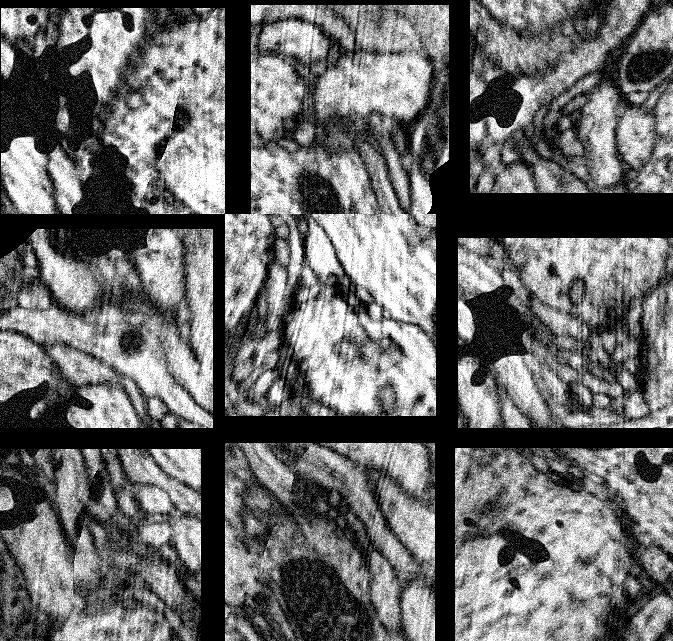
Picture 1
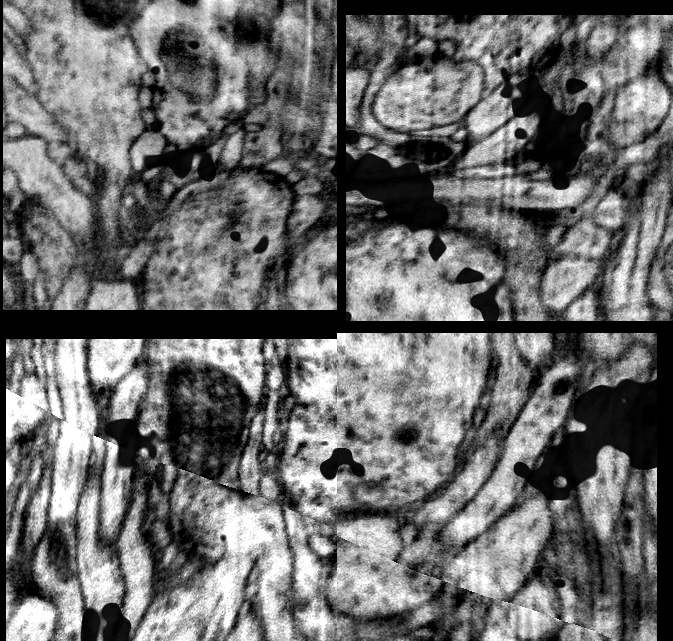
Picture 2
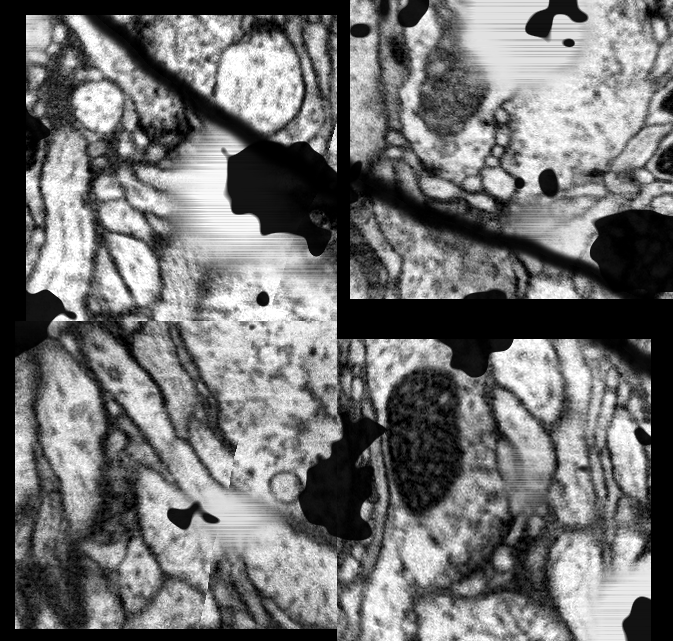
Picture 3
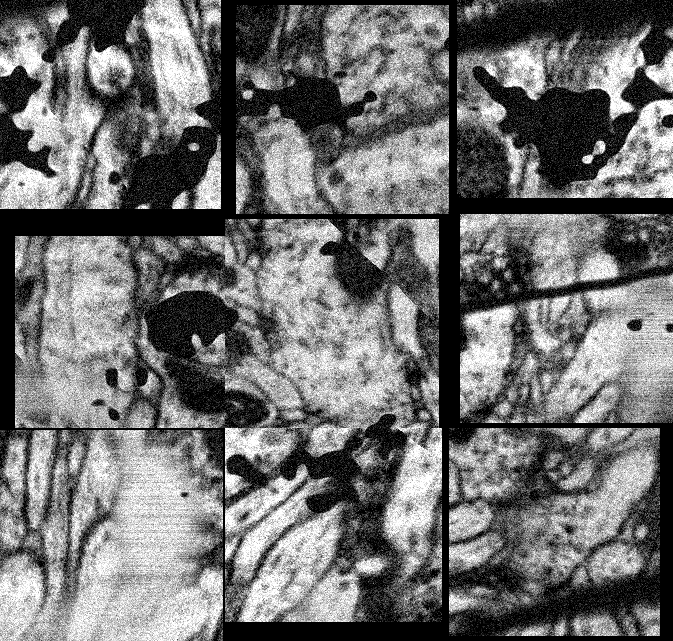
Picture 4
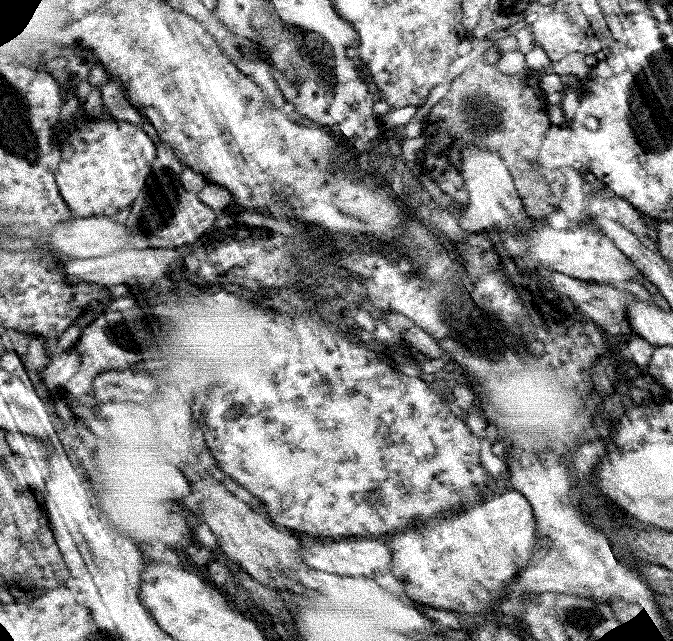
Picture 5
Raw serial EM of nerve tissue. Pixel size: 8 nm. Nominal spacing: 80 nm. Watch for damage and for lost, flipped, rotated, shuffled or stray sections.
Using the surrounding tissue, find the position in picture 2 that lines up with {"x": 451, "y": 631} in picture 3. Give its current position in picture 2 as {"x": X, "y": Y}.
{"x": 212, "y": 602}

